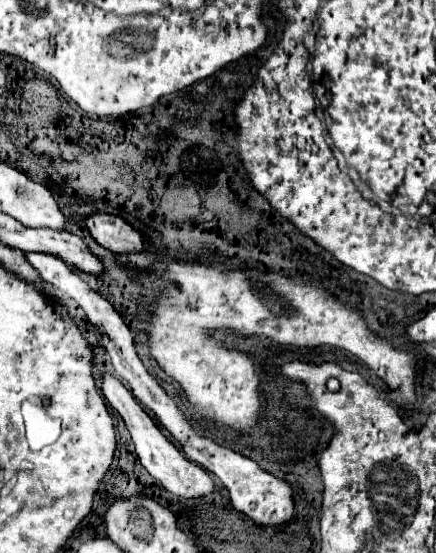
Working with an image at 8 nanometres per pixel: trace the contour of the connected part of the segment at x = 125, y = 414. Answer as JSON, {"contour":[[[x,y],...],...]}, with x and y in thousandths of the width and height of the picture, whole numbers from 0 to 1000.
{"contour":[[[243,676],[234,684],[234,709],[239,709],[248,731],[280,752],[280,759],[284,759],[298,788],[303,788],[303,803],[307,803],[307,814],[317,821],[321,839],[344,854],[344,861],[367,879],[376,879],[390,893],[427,901],[427,904],[463,901],[463,897],[477,897],[477,893],[491,890],[491,868],[486,868],[486,861],[468,846],[459,846],[454,839],[436,835],[417,817],[404,814],[404,807],[367,781],[367,774],[358,770],[358,763],[326,741],[326,734],[312,727],[312,720],[303,716],[303,709],[275,687],[266,687],[261,680]]]}

